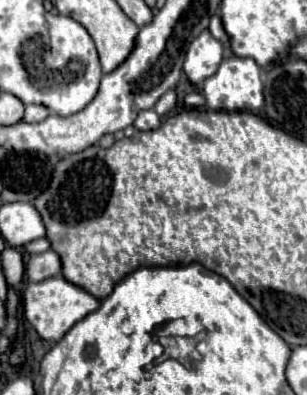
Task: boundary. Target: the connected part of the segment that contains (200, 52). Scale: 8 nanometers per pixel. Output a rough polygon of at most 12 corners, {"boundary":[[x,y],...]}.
{"boundary":[[204,29],[188,47],[184,73],[194,85],[216,73],[224,45]]}

